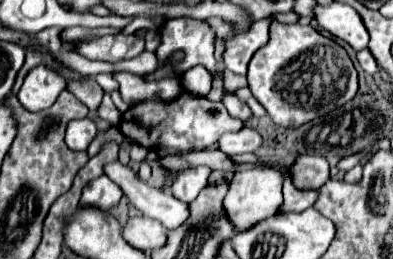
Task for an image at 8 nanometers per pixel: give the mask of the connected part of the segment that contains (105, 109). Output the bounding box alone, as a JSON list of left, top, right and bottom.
[97,93,122,125]

